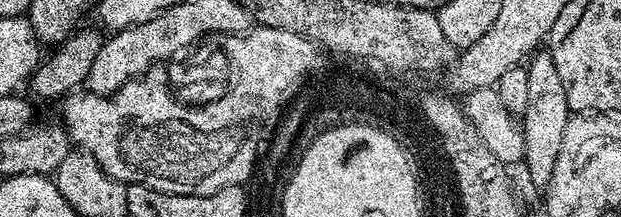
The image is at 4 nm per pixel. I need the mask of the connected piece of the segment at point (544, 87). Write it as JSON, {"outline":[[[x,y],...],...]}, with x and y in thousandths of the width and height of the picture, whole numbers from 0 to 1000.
{"outline":[[[863,244],[847,290],[847,309],[852,350],[852,465],[847,470],[845,516],[839,530],[845,645],[841,760],[849,765],[849,802],[855,816],[857,848],[874,866],[890,811],[890,765],[897,756],[897,700],[903,700],[903,645],[910,631],[910,571],[919,548],[923,516],[910,442],[910,387],[903,387],[897,295],[890,295],[886,244]]]}

